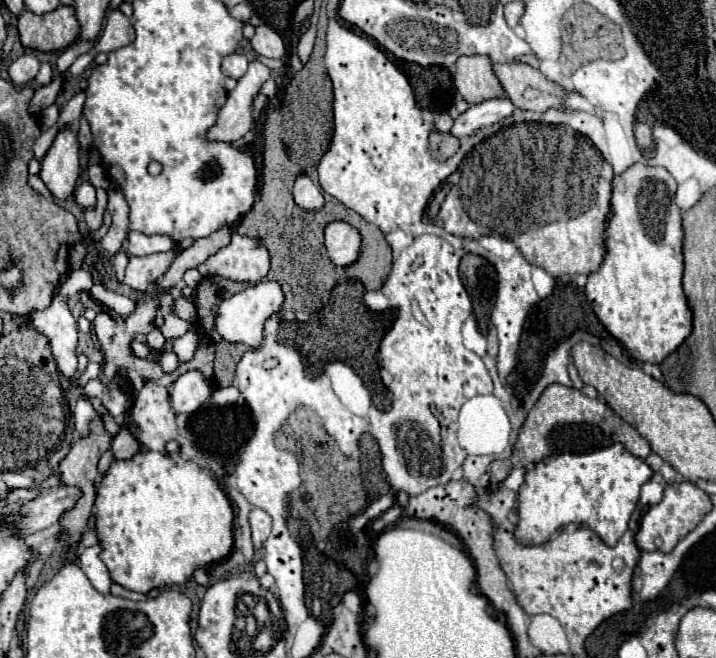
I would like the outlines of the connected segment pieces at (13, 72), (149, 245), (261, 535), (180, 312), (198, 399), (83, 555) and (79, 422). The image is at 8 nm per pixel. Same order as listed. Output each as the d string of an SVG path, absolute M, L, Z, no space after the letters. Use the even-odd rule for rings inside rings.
M22 54L20 58L16 58L10 64L8 74L10 74L10 80L14 84L24 86L24 84L30 84L36 78L38 70L40 70L40 60L34 54Z
M140 232L128 234L128 254L130 256L148 256L156 252L168 252L176 244L168 236L142 236Z
M254 508L248 516L250 520L250 528L252 528L252 540L254 540L254 546L260 548L262 542L268 538L270 534L270 516L260 510L260 508Z
M178 298L178 300L174 302L172 310L174 310L174 314L176 314L176 316L183 320L186 320L190 323L197 322L196 308L194 308L194 304L190 304L188 300L182 300L182 298Z
M192 370L182 374L172 384L170 404L176 414L194 414L196 410L202 408L202 404L210 398L210 394L212 394L210 384L202 378L200 372Z
M90 546L90 548L82 548L80 554L78 554L78 562L80 562L80 568L84 570L84 574L88 576L88 580L92 582L92 586L106 594L110 592L110 572L106 568L106 564L102 562L100 558L100 552L102 552L102 546Z
M80 398L74 410L74 420L76 420L76 434L78 436L88 436L90 434L90 424L94 422L94 418L98 416L98 412L94 410L92 402L88 398Z

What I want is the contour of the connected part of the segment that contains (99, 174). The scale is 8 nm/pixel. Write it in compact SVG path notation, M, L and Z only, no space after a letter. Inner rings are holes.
M100 164L88 166L88 176L90 176L90 182L92 182L96 188L108 188L108 186L110 186L110 180L108 180L108 176L106 176L106 170L104 170Z

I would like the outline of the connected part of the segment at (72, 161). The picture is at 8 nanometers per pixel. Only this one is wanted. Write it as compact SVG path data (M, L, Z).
M64 128L58 132L50 150L40 162L42 168L38 176L42 178L42 182L46 184L46 188L52 192L52 196L58 202L64 202L76 186L76 180L80 174L78 148L80 144L74 130Z

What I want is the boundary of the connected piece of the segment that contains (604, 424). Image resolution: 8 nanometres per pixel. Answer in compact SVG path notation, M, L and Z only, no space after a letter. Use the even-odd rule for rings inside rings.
M552 384L542 392L538 402L530 410L524 426L520 428L518 442L514 444L514 456L518 460L514 462L522 462L520 466L528 466L530 462L536 464L548 456L558 456L566 452L582 454L612 446L616 442L624 444L624 448L636 458L646 458L650 454L650 444L634 430L634 426L624 422L606 402L588 398L576 388Z

